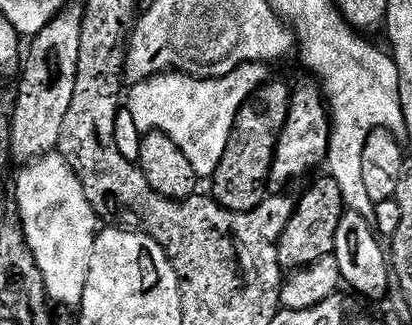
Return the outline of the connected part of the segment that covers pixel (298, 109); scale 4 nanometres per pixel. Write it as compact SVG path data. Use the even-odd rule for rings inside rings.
M318 79L294 81L289 102L289 118L285 118L285 130L281 130L277 150L274 152L273 166L270 168L268 191L284 193L287 184L308 168L319 165L327 157L327 147L331 144L331 117L325 103L323 85Z

